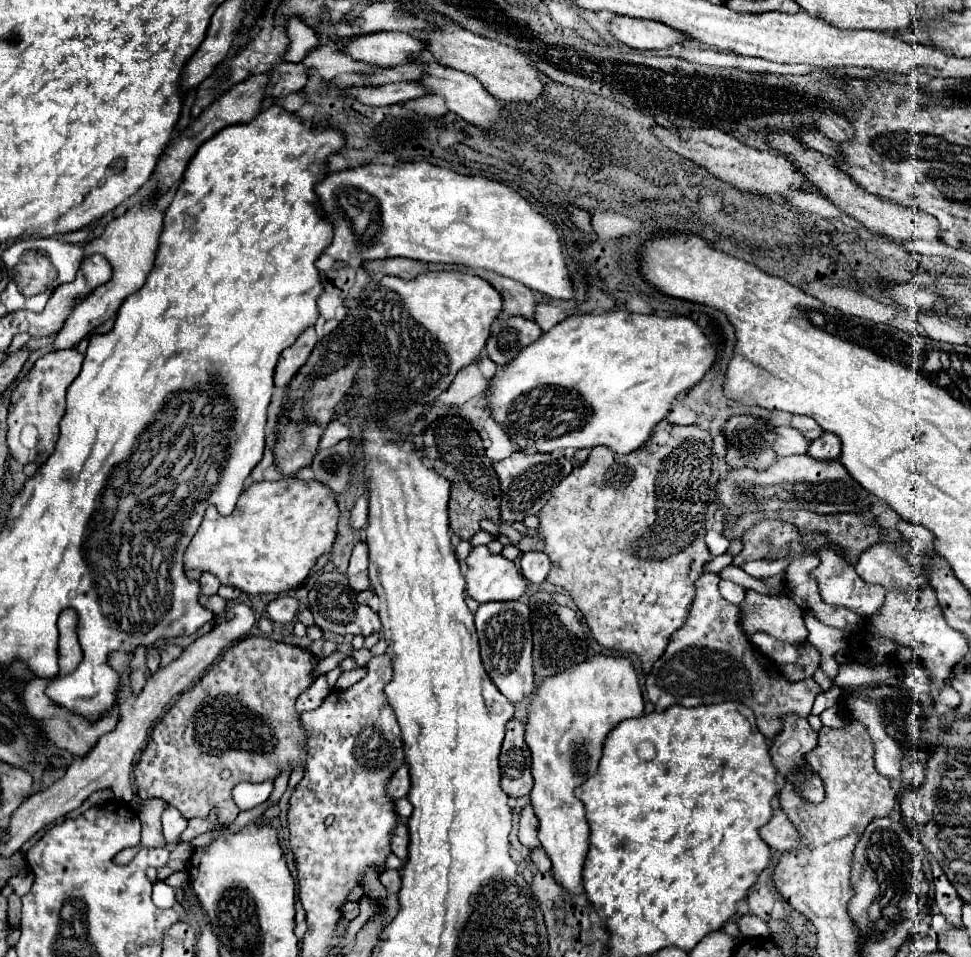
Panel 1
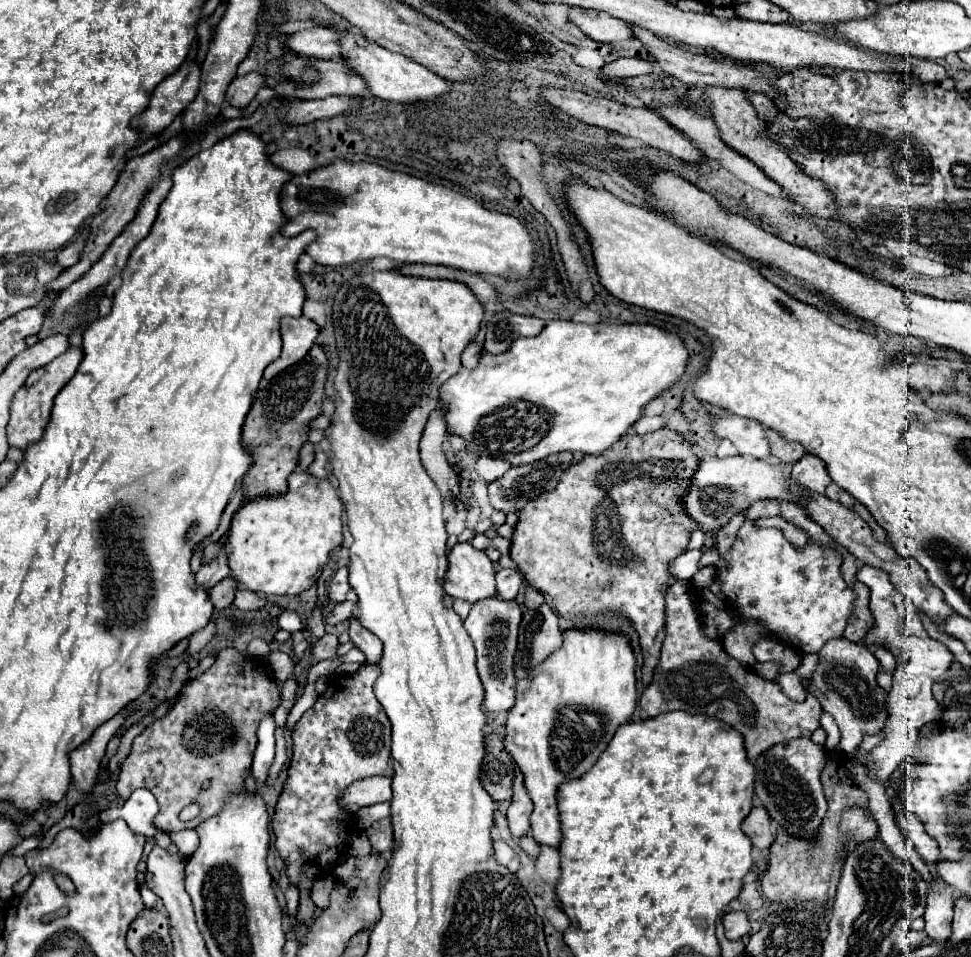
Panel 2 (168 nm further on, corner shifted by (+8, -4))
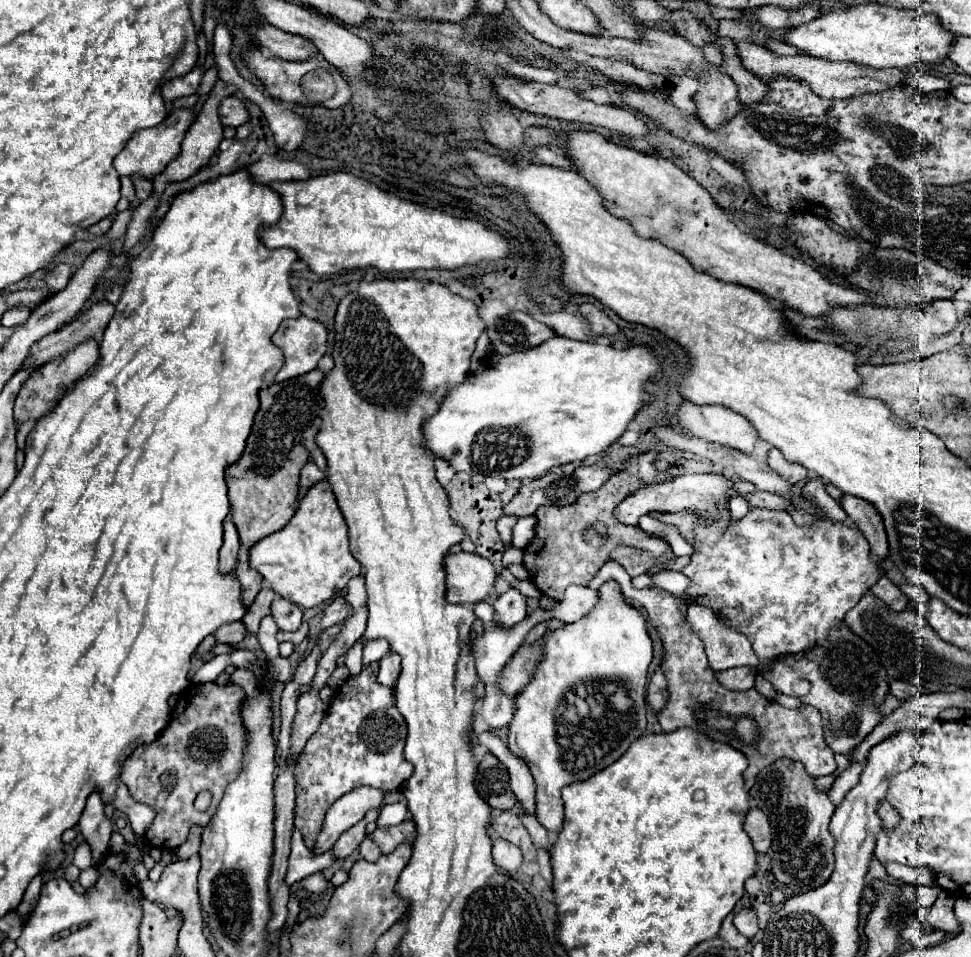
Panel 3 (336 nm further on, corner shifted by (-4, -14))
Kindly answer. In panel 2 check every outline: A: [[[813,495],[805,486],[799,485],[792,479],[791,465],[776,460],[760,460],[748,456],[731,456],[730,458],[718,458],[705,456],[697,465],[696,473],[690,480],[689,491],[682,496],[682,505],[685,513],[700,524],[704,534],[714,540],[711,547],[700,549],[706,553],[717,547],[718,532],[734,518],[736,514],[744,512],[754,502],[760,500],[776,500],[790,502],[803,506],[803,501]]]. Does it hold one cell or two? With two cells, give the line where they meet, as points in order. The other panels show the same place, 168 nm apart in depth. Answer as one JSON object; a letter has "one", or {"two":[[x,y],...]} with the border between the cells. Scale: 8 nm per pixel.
{"A":"one"}

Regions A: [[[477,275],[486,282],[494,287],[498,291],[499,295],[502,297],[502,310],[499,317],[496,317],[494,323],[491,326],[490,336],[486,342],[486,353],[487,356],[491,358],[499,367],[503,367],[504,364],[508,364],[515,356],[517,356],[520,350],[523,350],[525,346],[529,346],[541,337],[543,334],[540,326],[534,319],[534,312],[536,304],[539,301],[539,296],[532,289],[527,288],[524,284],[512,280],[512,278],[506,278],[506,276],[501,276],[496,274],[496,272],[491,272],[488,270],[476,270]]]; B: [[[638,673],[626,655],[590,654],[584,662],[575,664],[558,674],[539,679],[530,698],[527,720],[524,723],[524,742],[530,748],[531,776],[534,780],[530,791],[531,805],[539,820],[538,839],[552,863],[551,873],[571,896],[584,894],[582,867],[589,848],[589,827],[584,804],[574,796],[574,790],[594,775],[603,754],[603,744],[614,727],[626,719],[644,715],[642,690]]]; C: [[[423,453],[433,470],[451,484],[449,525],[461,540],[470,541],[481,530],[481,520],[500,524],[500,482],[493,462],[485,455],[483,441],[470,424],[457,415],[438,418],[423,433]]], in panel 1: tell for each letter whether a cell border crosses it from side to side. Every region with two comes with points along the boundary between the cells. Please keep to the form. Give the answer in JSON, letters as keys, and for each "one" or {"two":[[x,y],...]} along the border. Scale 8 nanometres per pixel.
{"A":{"two":[[501,314],[523,315],[532,319]]},"B":"one","C":"one"}

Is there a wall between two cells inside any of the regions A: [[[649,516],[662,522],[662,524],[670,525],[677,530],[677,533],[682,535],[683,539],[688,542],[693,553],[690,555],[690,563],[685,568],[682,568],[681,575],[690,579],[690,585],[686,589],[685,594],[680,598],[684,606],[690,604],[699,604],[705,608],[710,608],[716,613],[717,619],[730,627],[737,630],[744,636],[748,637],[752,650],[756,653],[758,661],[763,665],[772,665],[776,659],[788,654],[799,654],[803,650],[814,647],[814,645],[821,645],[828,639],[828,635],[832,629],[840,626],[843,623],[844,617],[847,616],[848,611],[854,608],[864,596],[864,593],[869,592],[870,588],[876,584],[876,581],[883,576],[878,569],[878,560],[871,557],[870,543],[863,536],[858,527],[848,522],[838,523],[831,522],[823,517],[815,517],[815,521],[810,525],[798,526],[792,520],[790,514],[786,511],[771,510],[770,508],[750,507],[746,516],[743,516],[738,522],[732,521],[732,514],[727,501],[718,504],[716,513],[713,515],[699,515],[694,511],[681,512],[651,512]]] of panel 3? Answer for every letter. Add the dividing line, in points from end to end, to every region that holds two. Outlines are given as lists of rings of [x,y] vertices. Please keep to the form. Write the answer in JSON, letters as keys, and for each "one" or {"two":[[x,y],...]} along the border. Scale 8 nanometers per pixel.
{"A":"one"}

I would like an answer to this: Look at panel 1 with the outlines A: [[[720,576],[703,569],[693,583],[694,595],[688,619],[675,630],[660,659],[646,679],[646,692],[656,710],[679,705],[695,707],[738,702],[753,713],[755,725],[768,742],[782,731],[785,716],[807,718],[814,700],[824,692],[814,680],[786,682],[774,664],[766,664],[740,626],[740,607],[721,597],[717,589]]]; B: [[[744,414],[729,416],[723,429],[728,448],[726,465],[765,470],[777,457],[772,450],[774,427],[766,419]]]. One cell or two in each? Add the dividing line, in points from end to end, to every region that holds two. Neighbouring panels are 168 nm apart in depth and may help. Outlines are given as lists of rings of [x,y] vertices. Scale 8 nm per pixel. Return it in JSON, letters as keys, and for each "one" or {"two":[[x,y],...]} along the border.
{"A":"one","B":"one"}

